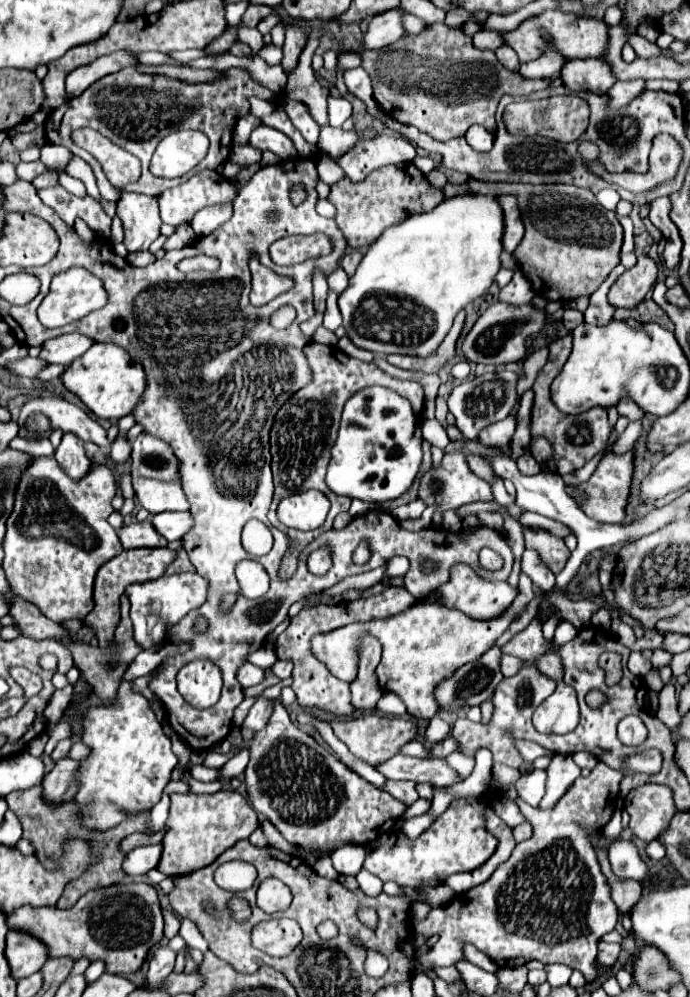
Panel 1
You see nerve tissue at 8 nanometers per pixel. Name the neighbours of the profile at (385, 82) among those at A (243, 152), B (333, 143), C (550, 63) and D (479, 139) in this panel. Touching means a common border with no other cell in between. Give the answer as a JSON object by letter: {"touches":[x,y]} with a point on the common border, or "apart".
{"A":"apart","B":"apart","C":{"touches":[534,78]},"D":{"touches":[481,126]}}

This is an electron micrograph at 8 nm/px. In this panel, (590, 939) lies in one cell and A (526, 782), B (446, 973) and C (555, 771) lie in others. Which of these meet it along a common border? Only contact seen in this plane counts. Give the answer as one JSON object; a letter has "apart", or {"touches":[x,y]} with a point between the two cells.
{"A":{"touches":[526,802]},"B":{"touches":[444,966]},"C":{"touches":[561,795]}}

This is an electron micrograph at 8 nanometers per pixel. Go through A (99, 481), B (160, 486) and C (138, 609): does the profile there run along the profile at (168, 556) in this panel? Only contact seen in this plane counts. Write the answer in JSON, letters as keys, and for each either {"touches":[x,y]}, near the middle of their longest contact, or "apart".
{"A":{"touches":[94,582]},"B":"apart","C":{"touches":[142,581]}}

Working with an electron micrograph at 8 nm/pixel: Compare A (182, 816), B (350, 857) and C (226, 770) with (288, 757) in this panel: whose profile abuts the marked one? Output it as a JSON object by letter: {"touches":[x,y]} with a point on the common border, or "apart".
{"A":{"touches":[252,807]},"B":{"touches":[349,843]},"C":{"touches":[248,762]}}

